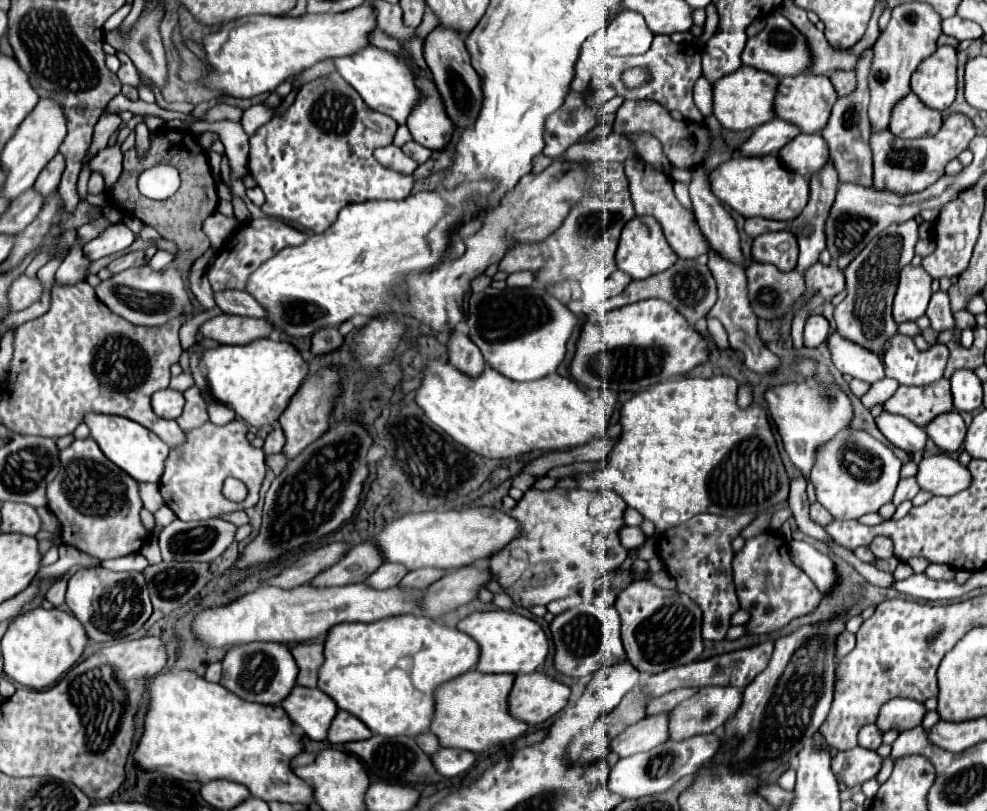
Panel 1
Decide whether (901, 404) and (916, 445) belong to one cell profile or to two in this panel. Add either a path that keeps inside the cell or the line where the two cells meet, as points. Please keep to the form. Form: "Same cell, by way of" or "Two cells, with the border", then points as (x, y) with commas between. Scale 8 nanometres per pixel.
Two cells, with the border (884, 410), (896, 415), (903, 415), (906, 419), (910, 419), (912, 423), (916, 423), (918, 427), (925, 428)

